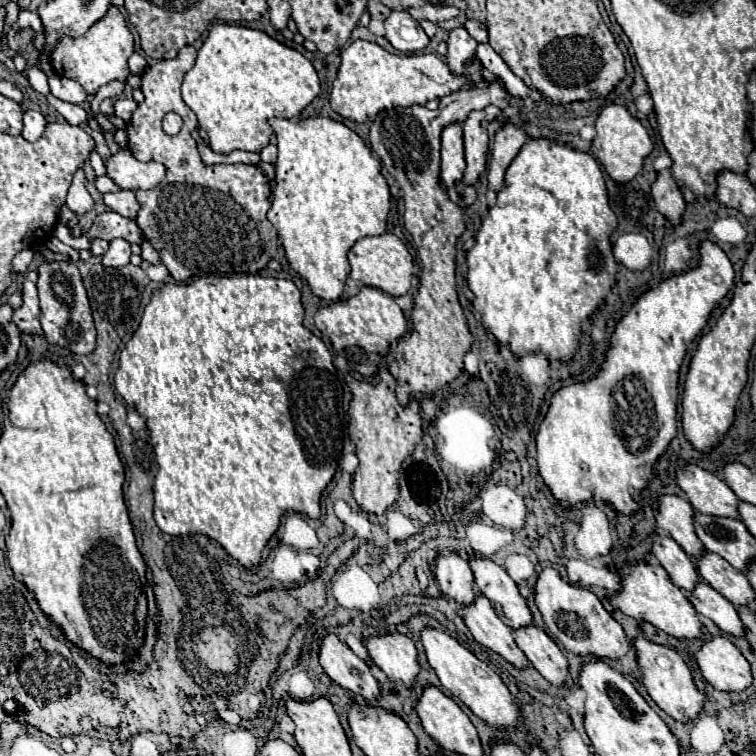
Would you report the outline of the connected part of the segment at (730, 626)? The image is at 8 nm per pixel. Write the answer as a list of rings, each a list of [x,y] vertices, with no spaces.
[[[698,581],[692,591],[692,605],[698,613],[712,619],[722,631],[732,635],[742,635],[744,625],[736,613],[736,607],[722,597],[716,589],[712,589],[706,581]]]

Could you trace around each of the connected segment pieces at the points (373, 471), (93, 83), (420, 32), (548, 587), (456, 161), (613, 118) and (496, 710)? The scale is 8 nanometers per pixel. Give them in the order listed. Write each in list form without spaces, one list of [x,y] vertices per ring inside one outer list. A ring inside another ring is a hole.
[[[386,367],[380,369],[370,383],[357,381],[350,374],[346,374],[344,380],[353,395],[348,411],[348,429],[350,439],[356,447],[356,455],[360,459],[360,465],[352,479],[352,493],[362,511],[380,515],[398,499],[398,469],[404,457],[410,455],[416,443],[422,439],[420,403],[414,397],[408,405],[398,403],[398,383]]]
[[[110,5],[108,13],[96,21],[84,35],[72,39],[72,37],[62,37],[50,51],[50,65],[56,73],[78,81],[86,95],[94,95],[98,87],[118,79],[126,81],[130,75],[128,69],[128,57],[134,53],[134,35],[128,27],[128,21],[120,13],[118,7]]]
[[[392,11],[386,17],[384,27],[386,27],[386,39],[392,43],[394,49],[402,53],[422,51],[430,43],[420,23],[408,11]]]
[[[544,567],[534,585],[534,593],[534,603],[540,609],[546,627],[568,651],[578,655],[594,655],[598,659],[620,659],[628,653],[630,643],[622,627],[612,619],[592,591],[570,585],[554,567]]]
[[[450,123],[442,129],[442,171],[440,179],[444,187],[450,187],[462,179],[466,169],[464,143],[462,143],[462,123]]]
[[[610,103],[600,111],[596,119],[596,137],[592,141],[592,153],[604,165],[604,169],[614,181],[626,183],[632,177],[636,177],[650,151],[652,151],[652,141],[646,129],[634,115],[630,115],[630,111],[624,105]]]
[[[432,627],[422,629],[422,645],[424,645],[426,659],[430,667],[436,671],[442,687],[450,691],[454,697],[458,697],[464,705],[468,705],[474,715],[484,719],[488,725],[498,725],[498,727],[516,725],[520,715],[516,699],[510,695],[508,687],[502,683],[498,673],[494,673],[484,661],[480,661],[472,651],[462,647],[448,633]]]

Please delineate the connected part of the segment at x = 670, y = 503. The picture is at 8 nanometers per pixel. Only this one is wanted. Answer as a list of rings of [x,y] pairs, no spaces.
[[[662,495],[658,497],[658,511],[656,511],[656,523],[660,529],[672,535],[672,539],[692,557],[698,557],[704,551],[704,545],[694,533],[692,525],[694,509],[692,505],[678,497],[678,495]]]

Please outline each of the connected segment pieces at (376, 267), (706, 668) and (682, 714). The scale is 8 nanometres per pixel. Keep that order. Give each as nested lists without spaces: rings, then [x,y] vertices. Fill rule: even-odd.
[[[382,233],[378,237],[358,239],[354,243],[354,247],[348,251],[348,259],[352,265],[350,277],[354,281],[362,281],[364,285],[378,287],[392,297],[400,297],[400,295],[408,293],[408,289],[412,285],[412,275],[414,275],[412,255],[408,253],[406,245],[394,233]]]
[[[710,635],[694,653],[704,679],[720,691],[742,691],[752,683],[750,665],[740,649],[722,635]]]
[[[642,637],[634,639],[634,651],[636,651],[636,659],[638,659],[638,669],[642,673],[642,683],[648,689],[654,703],[678,721],[694,719],[702,711],[704,695],[692,683],[692,673],[690,673],[688,665],[684,663],[684,659],[674,649],[658,645],[658,643],[642,639]]]

